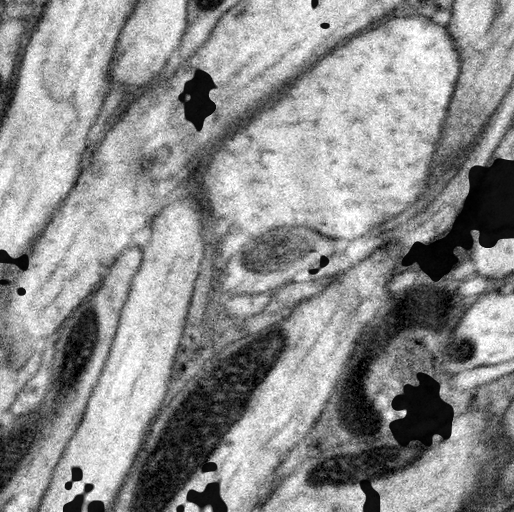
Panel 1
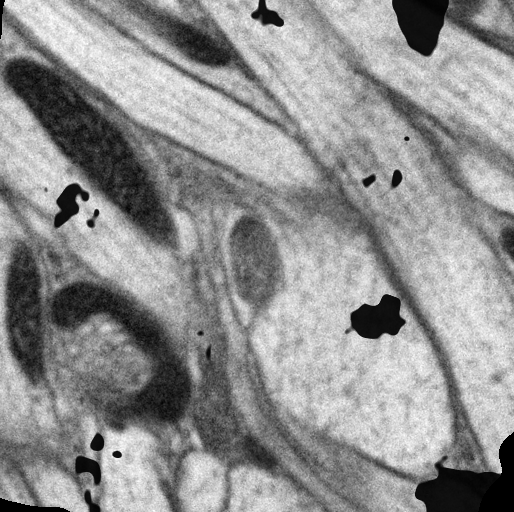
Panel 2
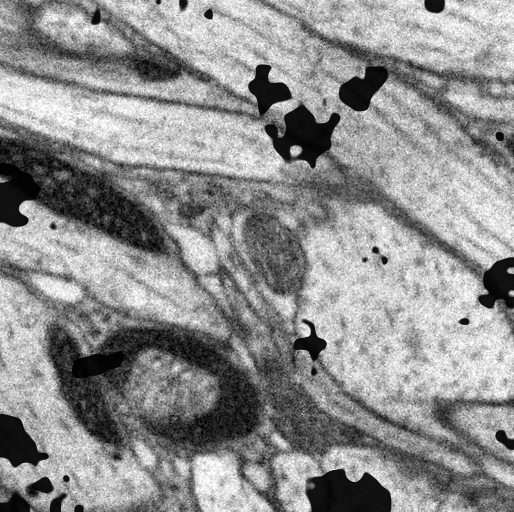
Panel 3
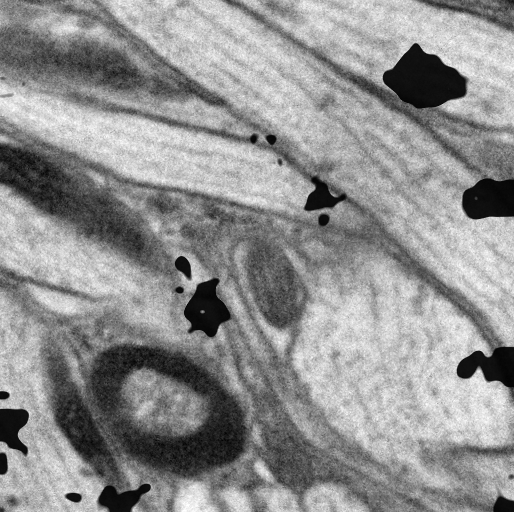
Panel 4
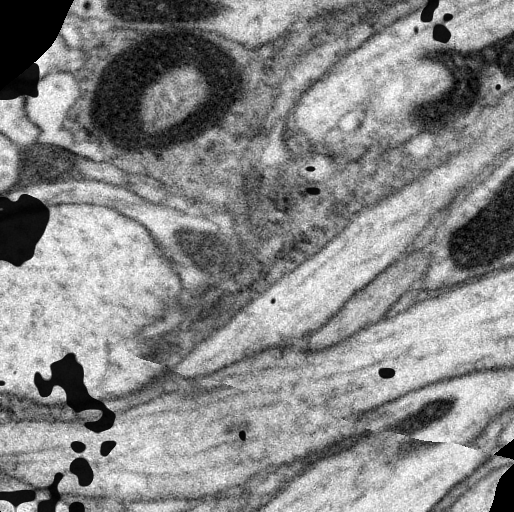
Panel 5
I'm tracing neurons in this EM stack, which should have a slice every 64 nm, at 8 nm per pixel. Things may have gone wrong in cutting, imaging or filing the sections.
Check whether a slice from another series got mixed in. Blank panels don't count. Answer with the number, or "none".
none

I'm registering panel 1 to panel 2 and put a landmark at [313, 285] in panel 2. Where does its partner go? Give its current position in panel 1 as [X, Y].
[294, 183]

